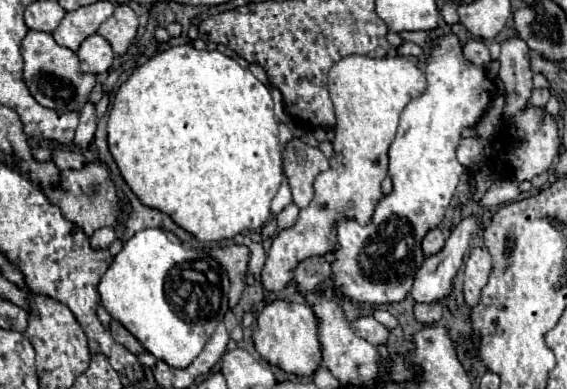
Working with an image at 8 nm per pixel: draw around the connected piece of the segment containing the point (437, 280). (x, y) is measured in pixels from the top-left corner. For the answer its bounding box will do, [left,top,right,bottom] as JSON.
[410,216,480,302]

